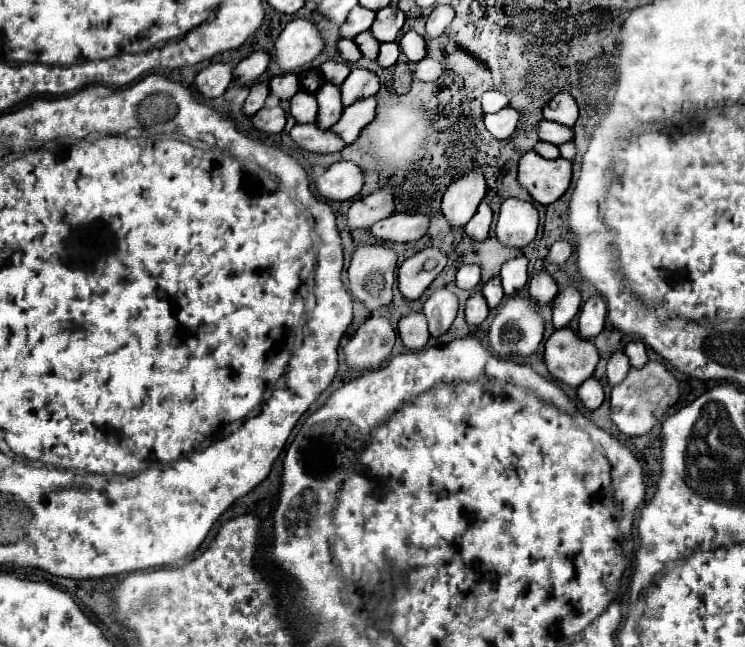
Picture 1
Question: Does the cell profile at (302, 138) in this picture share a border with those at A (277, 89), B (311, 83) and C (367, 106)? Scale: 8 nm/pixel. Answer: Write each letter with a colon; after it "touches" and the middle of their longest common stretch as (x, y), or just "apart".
A: apart
B: apart
C: touches (338, 136)

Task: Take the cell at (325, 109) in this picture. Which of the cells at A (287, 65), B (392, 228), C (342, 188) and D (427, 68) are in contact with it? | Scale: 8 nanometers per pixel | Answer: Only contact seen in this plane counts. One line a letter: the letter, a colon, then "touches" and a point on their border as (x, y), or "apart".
A: apart
B: apart
C: apart
D: apart

